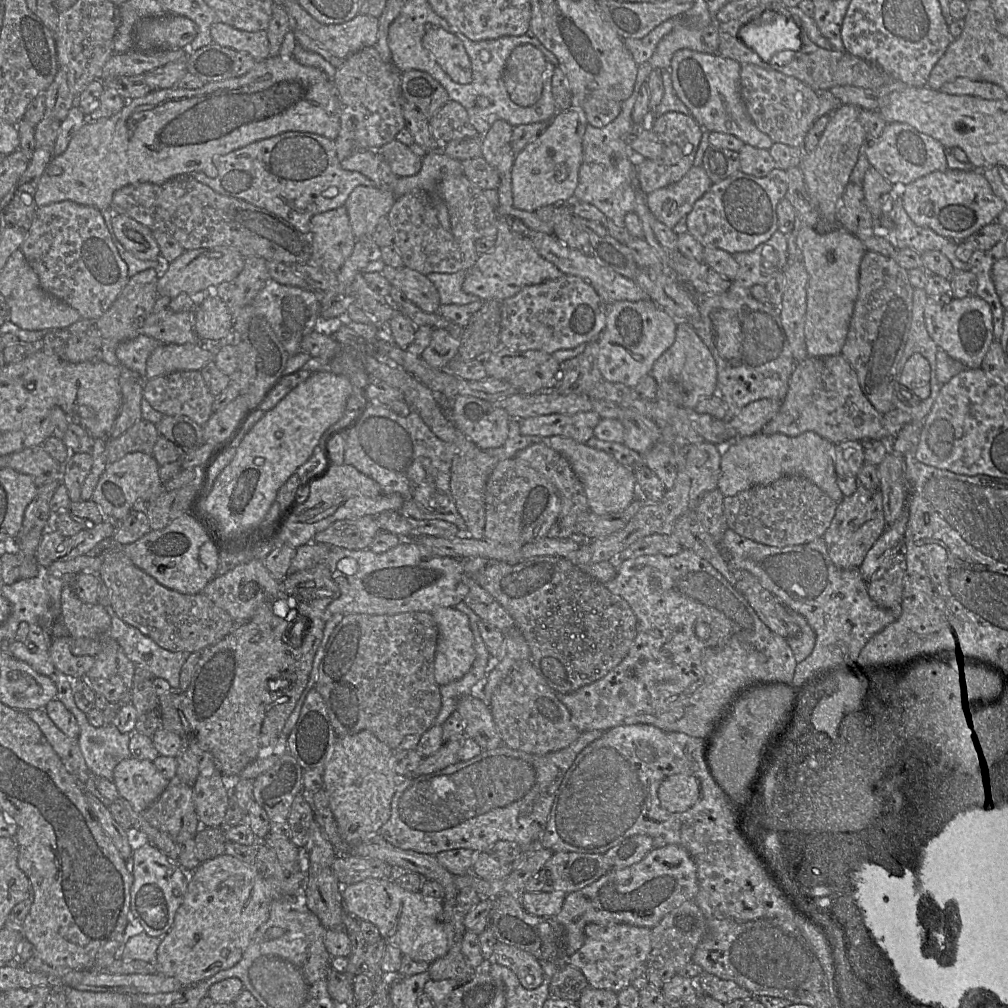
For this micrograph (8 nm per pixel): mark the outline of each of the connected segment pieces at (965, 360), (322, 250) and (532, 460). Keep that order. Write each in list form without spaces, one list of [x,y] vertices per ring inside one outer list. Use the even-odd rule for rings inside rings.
[[[978,296],[953,299],[948,303],[927,299],[923,316],[926,330],[939,350],[961,362],[967,369],[980,368],[993,343],[993,315],[986,301]]]
[[[344,206],[314,215],[310,220],[312,263],[337,273],[351,255],[356,237]]]
[[[536,443],[517,452],[517,459],[526,463],[559,490],[561,497],[561,513],[558,522],[553,526],[549,536],[560,538],[575,536],[575,525],[580,518],[585,518],[591,512],[583,485],[568,460],[545,443]]]

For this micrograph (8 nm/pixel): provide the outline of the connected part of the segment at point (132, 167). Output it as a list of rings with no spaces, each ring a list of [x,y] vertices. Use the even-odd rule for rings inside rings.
[[[278,55],[259,61],[253,69],[243,76],[205,83],[198,89],[190,90],[173,87],[153,90],[141,98],[135,98],[127,101],[119,113],[109,118],[90,120],[86,122],[70,140],[67,149],[60,155],[52,156],[38,181],[34,200],[38,208],[53,203],[70,201],[94,207],[99,211],[104,211],[111,210],[114,193],[128,185],[136,183],[152,183],[162,185],[178,176],[190,175],[193,173],[204,173],[210,178],[215,178],[217,176],[216,167],[213,165],[213,158],[215,156],[225,155],[253,142],[270,138],[287,131],[310,132],[335,141],[340,132],[339,106],[340,103],[337,90],[334,86],[332,78],[330,78],[325,72],[317,68],[301,65],[293,57],[283,58]]]

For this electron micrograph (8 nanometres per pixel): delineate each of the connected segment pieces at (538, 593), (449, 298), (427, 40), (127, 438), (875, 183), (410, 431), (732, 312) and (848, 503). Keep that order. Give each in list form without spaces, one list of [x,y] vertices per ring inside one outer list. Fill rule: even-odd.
[[[535,556],[525,558],[516,563],[507,563],[496,559],[481,557],[459,559],[462,561],[463,569],[466,575],[477,582],[487,592],[489,592],[514,619],[515,626],[521,632],[529,645],[531,661],[536,670],[557,694],[571,693],[587,684],[603,678],[617,665],[619,665],[629,653],[629,650],[637,635],[637,618],[631,606],[625,599],[610,592],[603,583],[583,572],[578,566],[571,563],[566,557]]]
[[[466,271],[455,273],[429,273],[427,278],[436,287],[440,303],[443,305],[465,305],[481,300],[479,297],[465,293],[462,289]]]
[[[427,23],[422,38],[423,47],[428,50],[440,67],[456,83],[472,81],[470,58],[461,40],[443,28]]]
[[[139,420],[122,435],[112,438],[107,443],[108,463],[122,459],[126,454],[142,452],[152,455],[153,447],[159,437],[156,424]]]
[[[872,166],[866,171],[862,183],[864,202],[875,219],[885,212],[891,213],[890,193],[893,185]],[[887,205],[887,207],[885,207]]]
[[[370,404],[358,424],[347,434],[344,464],[355,467],[376,481],[385,493],[401,495],[404,500],[398,511],[401,515],[420,520],[444,520],[458,527],[458,536],[471,537],[466,533],[465,521],[456,508],[450,490],[451,464],[456,447],[439,439],[415,410],[402,417],[386,406]]]
[[[777,230],[767,241],[758,245],[755,249],[751,251],[745,252],[738,252],[732,254],[736,262],[739,264],[739,271],[736,278],[732,281],[732,284],[729,290],[721,295],[706,295],[701,293],[694,292],[691,288],[692,294],[694,296],[695,303],[700,311],[701,318],[697,324],[694,324],[694,329],[701,337],[703,342],[711,351],[716,364],[717,364],[717,393],[724,398],[727,402],[729,417],[733,417],[737,415],[745,406],[748,404],[762,400],[762,399],[769,399],[769,400],[776,400],[776,401],[783,401],[787,395],[788,388],[789,388],[789,380],[794,371],[796,361],[794,360],[792,348],[790,345],[789,338],[787,333],[783,327],[781,321],[781,312],[780,307],[774,307],[772,304],[764,304],[756,300],[750,292],[750,289],[754,285],[765,285],[776,273],[783,271],[784,267],[787,265],[788,262],[788,254],[787,254],[787,236],[782,233],[780,230]]]
[[[858,486],[853,494],[837,503],[835,515],[822,537],[835,566],[852,569],[861,565],[867,552],[887,528],[882,500],[879,489],[869,490]]]

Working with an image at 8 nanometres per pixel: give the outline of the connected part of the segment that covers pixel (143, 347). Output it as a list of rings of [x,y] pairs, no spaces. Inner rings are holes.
[[[145,335],[121,342],[116,356],[121,365],[146,379],[146,363],[153,351],[163,343]]]

